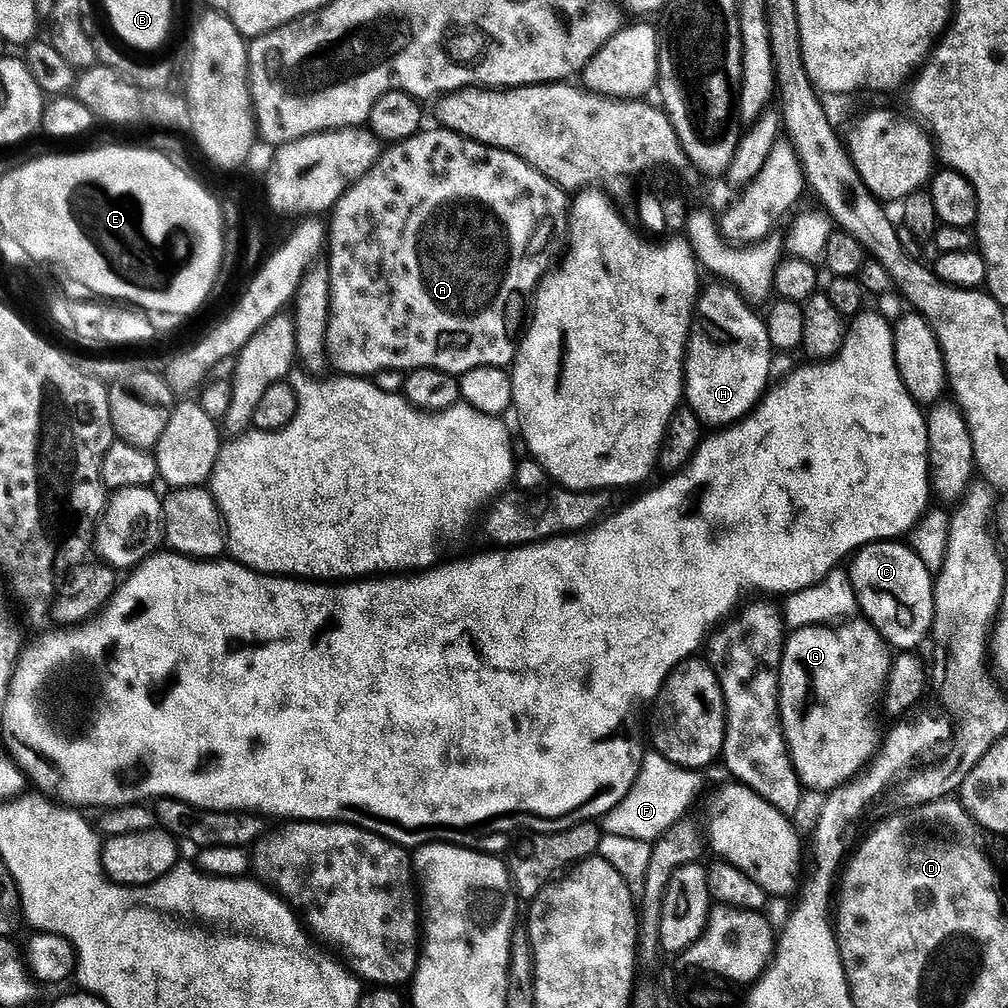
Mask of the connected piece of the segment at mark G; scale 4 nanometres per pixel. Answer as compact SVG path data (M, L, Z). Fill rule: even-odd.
M856 618L843 626L813 626L811 628L795 629L784 641L784 657L780 663L780 721L784 727L784 737L788 743L788 753L792 755L792 765L798 774L803 787L816 792L827 794L836 788L843 787L854 777L865 769L866 763L874 756L882 743L882 731L880 724L872 717L871 700L881 695L885 687L888 676L891 674L893 657L890 653L889 645L881 638L880 631L872 627L863 619Z

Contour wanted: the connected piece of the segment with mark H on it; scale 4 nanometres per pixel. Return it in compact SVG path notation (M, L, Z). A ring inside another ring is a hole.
M716 282L713 288L705 287L701 291L700 299L696 301L696 315L692 317L692 333L688 336L688 350L684 362L684 383L686 385L686 404L700 415L701 421L705 425L711 426L731 426L737 420L744 419L757 404L760 403L762 397L769 391L770 381L772 376L770 374L770 364L774 355L774 349L770 338L768 337L768 326L763 319L760 320L755 316L757 314L746 301L733 289L732 287L725 286L723 283Z

